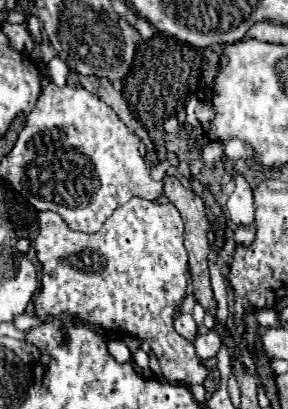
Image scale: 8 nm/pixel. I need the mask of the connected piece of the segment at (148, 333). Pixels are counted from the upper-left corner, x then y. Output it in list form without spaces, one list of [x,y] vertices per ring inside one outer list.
[[[132,198],[124,206],[116,208],[114,214],[104,222],[96,234],[84,234],[70,230],[66,222],[56,212],[38,214],[38,236],[34,240],[36,256],[42,264],[42,286],[34,302],[34,312],[38,318],[60,318],[66,312],[84,322],[94,324],[110,332],[126,332],[140,340],[146,340],[156,352],[162,376],[170,384],[202,384],[208,378],[208,368],[202,358],[196,358],[192,342],[186,342],[176,334],[172,322],[178,314],[178,306],[186,296],[188,284],[188,254],[184,248],[184,224],[180,212],[174,204],[158,204],[144,198]]]

